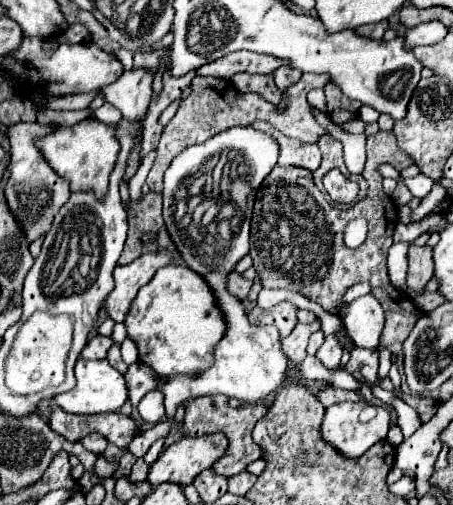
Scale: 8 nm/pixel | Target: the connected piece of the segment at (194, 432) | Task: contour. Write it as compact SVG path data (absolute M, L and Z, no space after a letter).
M222 394L200 396L200 398L194 398L188 402L186 416L178 428L182 430L184 436L190 436L190 438L212 434L212 432L222 432L230 444L228 444L228 450L224 452L224 456L218 458L218 462L214 462L212 470L220 476L234 476L236 472L246 470L246 466L250 462L262 458L262 448L258 444L254 444L254 440L252 440L252 428L266 412L268 412L268 408L264 404L244 404L238 410L234 410L228 406L228 398Z

